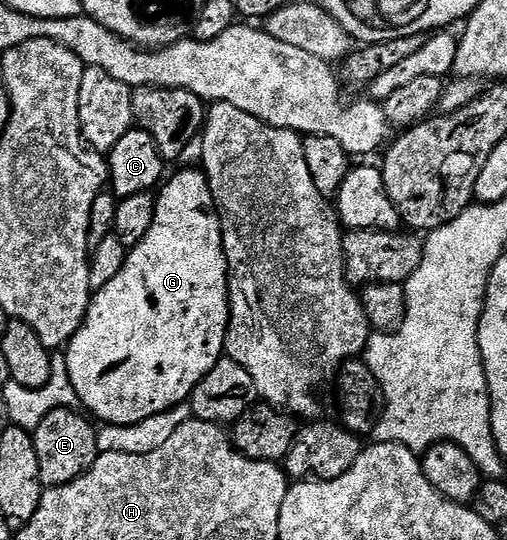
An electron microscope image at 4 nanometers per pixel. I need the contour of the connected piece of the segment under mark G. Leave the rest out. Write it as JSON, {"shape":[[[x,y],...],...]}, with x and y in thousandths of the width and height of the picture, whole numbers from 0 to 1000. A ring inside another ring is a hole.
{"shape":[[[396,313],[351,317],[333,331],[335,326],[318,341],[310,356],[308,402],[300,424],[292,424],[292,431],[266,457],[254,459],[245,491],[237,506],[229,506],[217,530],[207,531],[203,539],[183,541],[178,570],[170,574],[170,589],[164,591],[154,615],[126,643],[134,698],[142,706],[142,720],[150,720],[156,748],[164,756],[170,752],[168,759],[187,778],[201,776],[197,780],[203,785],[256,789],[300,772],[302,767],[323,765],[355,746],[369,744],[383,724],[383,715],[428,676],[446,648],[446,611],[454,600],[454,506],[446,493],[446,469],[438,463],[438,407],[430,402],[430,385],[422,380],[404,317]]]}

